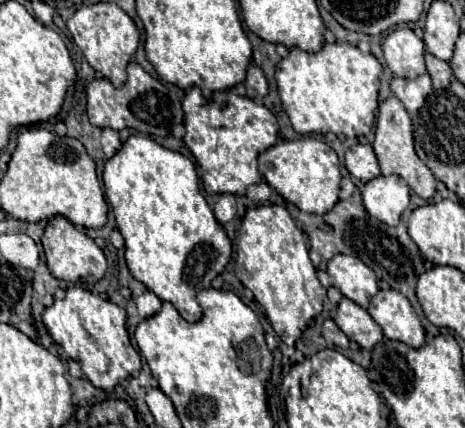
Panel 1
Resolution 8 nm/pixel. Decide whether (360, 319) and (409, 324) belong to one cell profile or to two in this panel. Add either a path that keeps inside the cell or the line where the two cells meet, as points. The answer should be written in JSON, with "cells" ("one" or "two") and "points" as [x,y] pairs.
{"cells":"two","points":[[367,309],[368,314],[382,328],[385,337]]}

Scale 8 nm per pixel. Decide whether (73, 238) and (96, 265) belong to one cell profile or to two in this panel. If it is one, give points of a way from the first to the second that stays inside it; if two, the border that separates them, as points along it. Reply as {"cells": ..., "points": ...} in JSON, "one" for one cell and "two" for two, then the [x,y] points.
{"cells":"one","points":[[77,255],[84,267]]}

